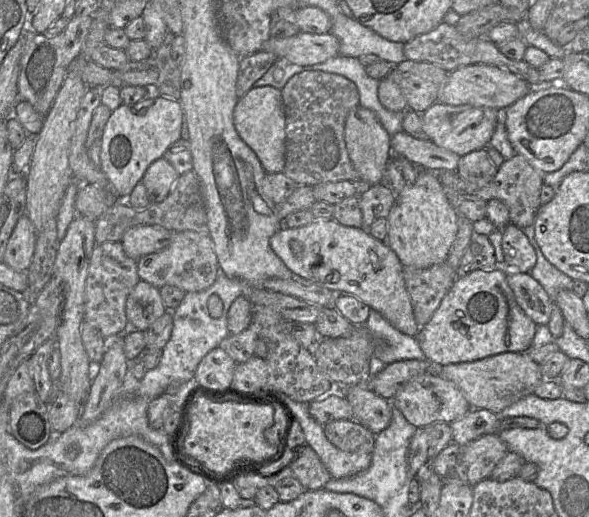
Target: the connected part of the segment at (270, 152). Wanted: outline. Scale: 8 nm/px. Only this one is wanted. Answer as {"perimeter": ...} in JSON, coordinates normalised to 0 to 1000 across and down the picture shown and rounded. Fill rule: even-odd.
{"perimeter":[[[430,168],[409,188],[397,211],[397,242],[409,269],[435,296],[453,335],[480,333],[484,321],[484,219],[475,172]]]}

